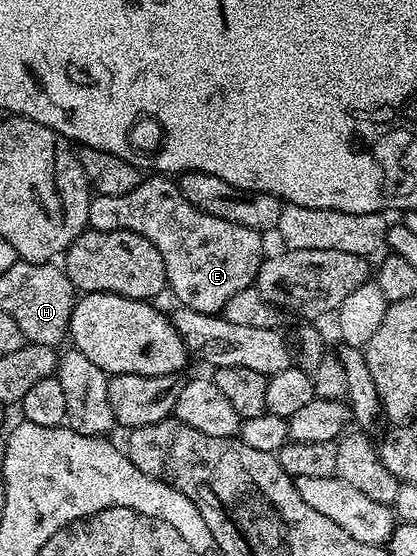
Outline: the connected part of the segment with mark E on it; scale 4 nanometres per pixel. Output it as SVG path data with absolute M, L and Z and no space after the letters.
M164 175L145 176L140 185L126 195L93 196L88 202L88 228L98 231L125 229L150 239L150 243L158 247L162 263L166 263L166 279L170 293L180 300L177 302L183 308L203 313L219 314L226 307L226 303L230 303L230 299L238 295L238 291L253 288L260 264L266 256L265 238L258 230L198 211L198 207L186 203L179 184Z

